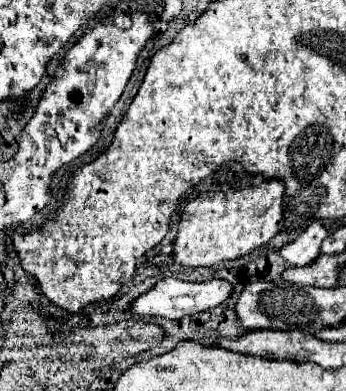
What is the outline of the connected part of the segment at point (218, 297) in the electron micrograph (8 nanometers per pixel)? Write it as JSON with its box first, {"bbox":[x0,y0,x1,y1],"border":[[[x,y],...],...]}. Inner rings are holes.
{"bbox":[131,279,233,319],"border":[[[161,279],[151,291],[143,293],[131,303],[133,313],[137,315],[151,315],[151,317],[165,317],[165,319],[181,319],[185,315],[201,313],[225,303],[233,293],[233,285],[225,279],[211,279],[203,283],[189,283],[179,279]]]}

